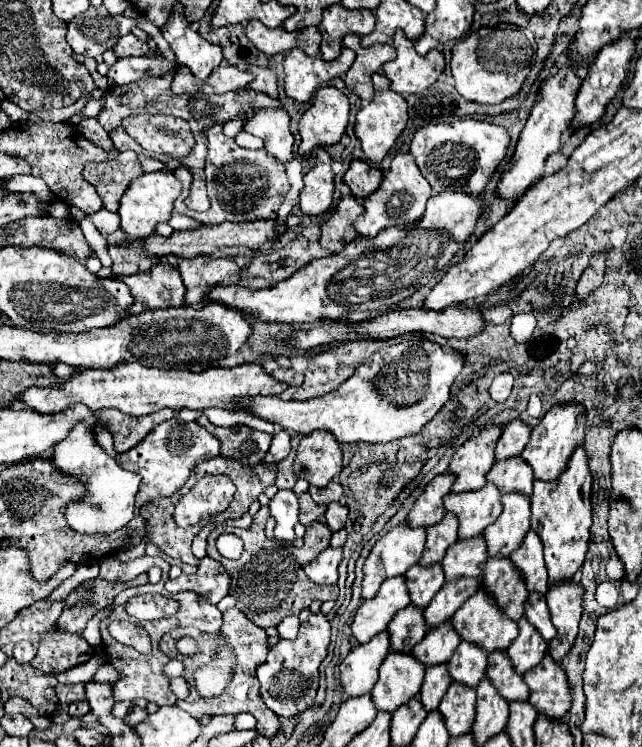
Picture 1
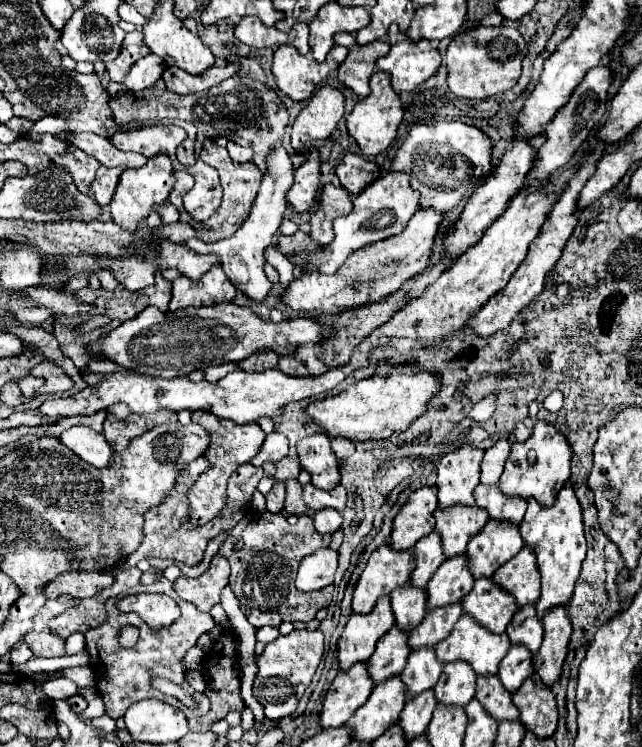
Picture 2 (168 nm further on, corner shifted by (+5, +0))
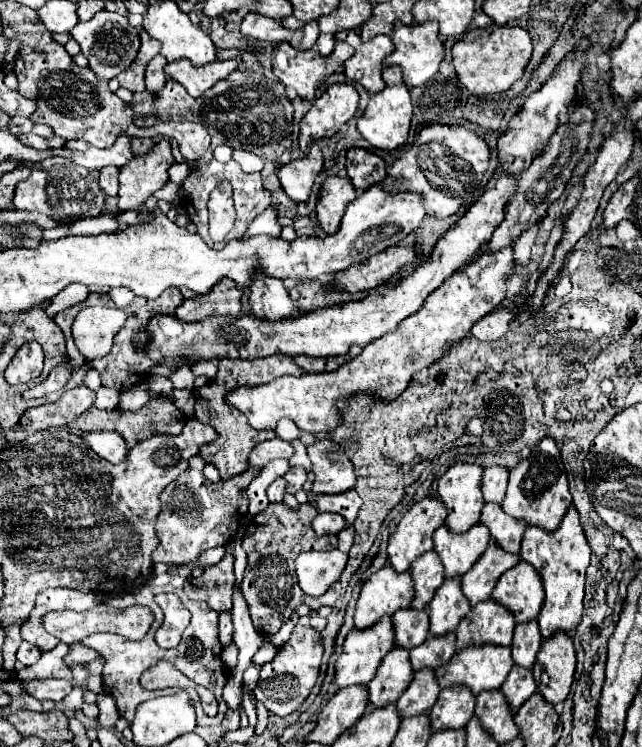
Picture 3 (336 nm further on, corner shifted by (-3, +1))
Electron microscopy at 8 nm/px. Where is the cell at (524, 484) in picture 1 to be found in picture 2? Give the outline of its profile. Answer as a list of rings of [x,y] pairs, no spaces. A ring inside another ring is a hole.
[[[478,484],[474,490],[476,504],[486,508],[490,518],[506,518],[514,524],[520,524],[526,512],[526,500],[520,496],[506,496],[498,484]]]

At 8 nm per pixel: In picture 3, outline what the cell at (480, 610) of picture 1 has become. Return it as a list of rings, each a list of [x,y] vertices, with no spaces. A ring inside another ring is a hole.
[[[478,647],[474,651],[462,651],[462,655],[454,655],[454,659],[450,659],[450,663],[446,667],[440,667],[438,671],[434,671],[440,687],[456,687],[456,685],[464,685],[468,687],[474,695],[482,693],[482,691],[492,691],[492,689],[500,689],[500,685],[504,683],[506,675],[510,673],[514,661],[510,659],[510,647]]]

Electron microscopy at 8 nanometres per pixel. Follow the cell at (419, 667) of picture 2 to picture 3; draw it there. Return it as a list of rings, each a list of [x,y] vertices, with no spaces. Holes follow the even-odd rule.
[[[418,671],[418,675],[414,675],[412,683],[396,703],[400,719],[416,717],[430,711],[438,699],[438,693],[440,691],[438,681],[434,679],[434,671]]]

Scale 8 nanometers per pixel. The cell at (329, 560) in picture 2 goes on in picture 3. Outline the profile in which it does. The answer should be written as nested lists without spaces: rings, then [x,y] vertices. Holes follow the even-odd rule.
[[[340,549],[332,551],[308,551],[296,559],[296,577],[300,589],[310,597],[320,597],[336,583],[346,567],[348,555]]]

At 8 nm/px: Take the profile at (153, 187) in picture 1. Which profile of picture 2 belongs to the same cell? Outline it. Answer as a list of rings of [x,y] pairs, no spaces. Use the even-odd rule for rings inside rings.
[[[158,154],[154,158],[148,160],[146,166],[142,168],[136,168],[136,170],[124,170],[122,176],[120,176],[120,182],[118,182],[118,188],[112,196],[112,202],[110,202],[110,210],[112,210],[112,220],[126,228],[128,232],[136,232],[138,224],[148,218],[148,214],[152,212],[154,206],[162,206],[166,204],[172,188],[174,188],[174,170],[172,170],[172,162],[166,154]]]

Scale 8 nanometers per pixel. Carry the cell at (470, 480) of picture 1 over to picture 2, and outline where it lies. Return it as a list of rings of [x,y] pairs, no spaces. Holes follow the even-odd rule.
[[[464,444],[458,450],[446,454],[438,464],[438,504],[474,504],[474,488],[480,482],[480,462],[484,450],[472,444]]]

